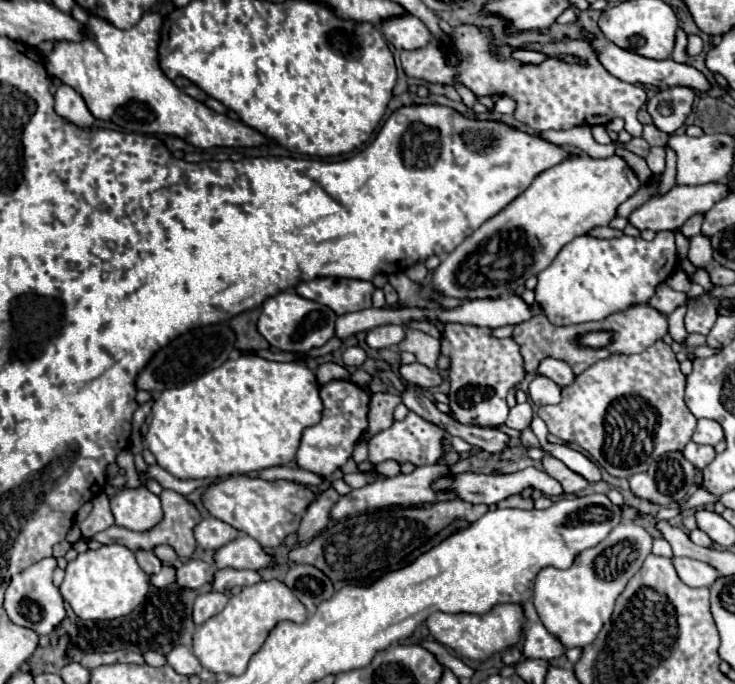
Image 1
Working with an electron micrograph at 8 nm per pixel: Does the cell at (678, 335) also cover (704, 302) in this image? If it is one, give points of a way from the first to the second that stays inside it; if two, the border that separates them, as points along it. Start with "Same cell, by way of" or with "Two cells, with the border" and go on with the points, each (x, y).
Two cells, with the border (687, 305), (687, 311), (684, 317), (684, 325), (686, 331), (689, 334)

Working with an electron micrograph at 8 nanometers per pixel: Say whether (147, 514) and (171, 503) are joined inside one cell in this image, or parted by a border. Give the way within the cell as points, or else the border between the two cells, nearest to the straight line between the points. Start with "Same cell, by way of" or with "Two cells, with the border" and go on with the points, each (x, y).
Two cells, with the border (115, 524), (118, 527), (124, 527), (124, 529), (137, 532), (153, 529), (164, 518), (160, 496)

